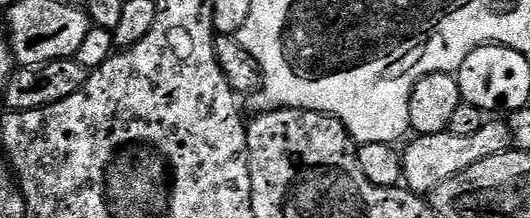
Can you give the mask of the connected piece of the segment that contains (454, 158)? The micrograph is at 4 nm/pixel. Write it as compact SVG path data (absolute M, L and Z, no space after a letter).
M485 121L484 126L471 136L458 136L451 132L443 134L421 134L413 137L408 147L403 147L404 160L403 185L413 194L431 195L442 180L450 180L450 176L458 176L458 172L466 172L470 164L478 164L478 160L486 160L486 156L498 156L513 145L512 132L507 121Z

